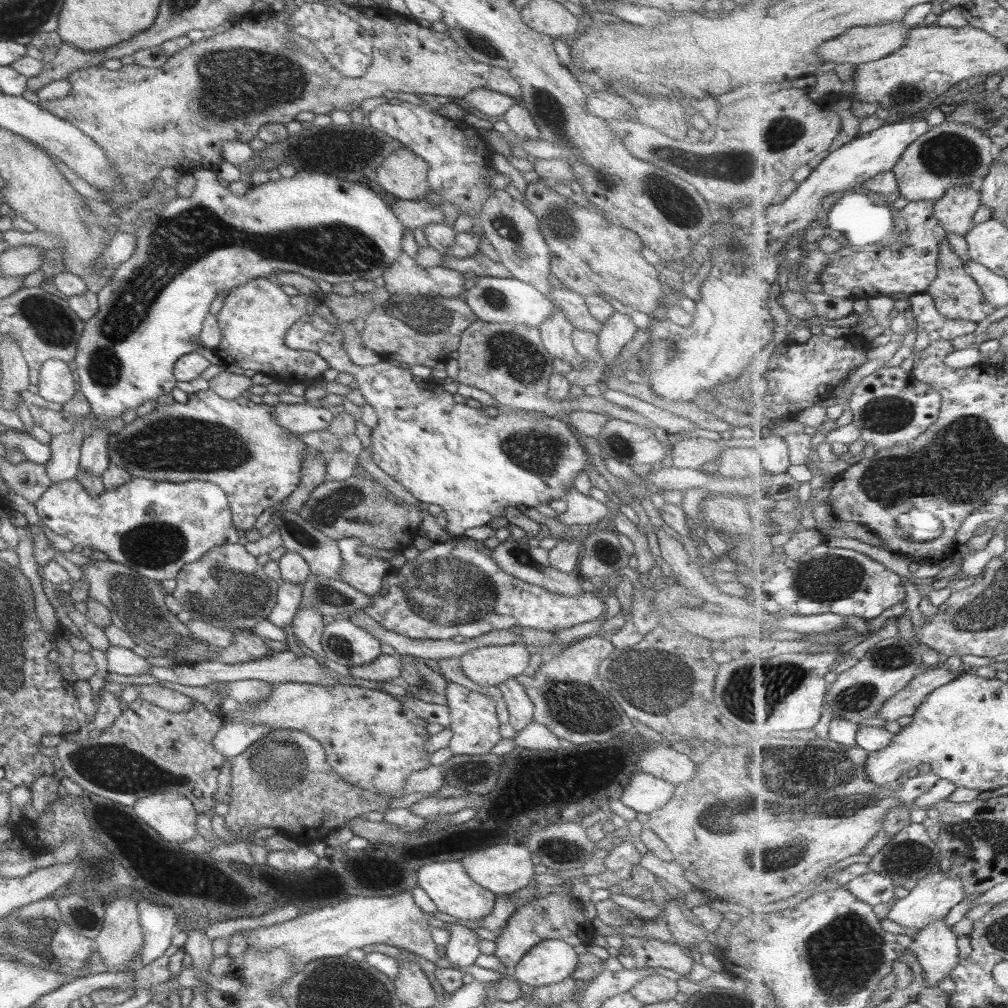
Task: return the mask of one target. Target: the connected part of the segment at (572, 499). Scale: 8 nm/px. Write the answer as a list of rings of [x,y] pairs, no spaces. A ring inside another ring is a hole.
[[[576,490],[567,492],[563,499],[566,504],[565,512],[558,514],[555,518],[563,526],[580,524],[587,529],[592,529],[594,524],[601,518],[605,518],[605,514],[607,514],[605,503],[601,503]]]

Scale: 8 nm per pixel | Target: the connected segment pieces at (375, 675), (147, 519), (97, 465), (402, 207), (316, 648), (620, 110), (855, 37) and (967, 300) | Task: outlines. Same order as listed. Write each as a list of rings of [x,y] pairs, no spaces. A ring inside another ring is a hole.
[[[384,650],[373,662],[363,666],[351,666],[349,672],[355,679],[384,682],[399,676],[402,668],[400,655]]]
[[[73,478],[50,484],[49,488],[44,490],[43,494],[40,494],[40,497],[33,504],[38,518],[41,518],[41,522],[43,522],[43,527],[47,526],[51,532],[67,538],[73,546],[78,545],[81,548],[91,548],[92,550],[102,552],[107,556],[107,560],[115,562],[115,564],[123,564],[123,566],[127,566],[129,570],[133,570],[133,572],[139,574],[144,579],[158,583],[163,580],[175,579],[175,576],[184,565],[199,560],[211,548],[223,546],[223,544],[235,544],[239,539],[235,533],[236,528],[232,525],[232,514],[229,510],[225,493],[217,485],[207,481],[191,479],[181,483],[171,483],[157,482],[149,478],[131,478],[121,484],[121,486],[104,490],[99,496],[89,496],[89,493],[81,486],[80,482]]]
[[[100,426],[80,442],[78,465],[84,474],[100,478],[110,464],[106,449],[106,435],[106,430]]]
[[[425,198],[418,201],[398,199],[389,205],[389,210],[401,222],[401,226],[409,231],[423,229],[429,224],[444,223],[439,207],[430,205]]]
[[[303,608],[293,616],[290,629],[295,639],[305,648],[309,648],[313,654],[324,657],[320,637],[323,631],[323,618],[317,610],[313,608]]]
[[[589,91],[585,101],[587,101],[585,102],[587,113],[593,117],[601,118],[605,122],[607,120],[615,120],[615,122],[629,120],[629,114],[633,112],[631,103],[627,103],[627,100],[613,92]]]
[[[901,21],[875,26],[854,26],[841,36],[822,42],[822,45],[818,48],[818,55],[821,57],[822,63],[847,63],[858,66],[867,62],[875,62],[887,58],[887,56],[905,46],[908,32],[911,30],[912,26],[903,25]]]
[[[947,237],[944,238],[938,257],[938,277],[930,284],[928,293],[943,316],[953,320],[983,322],[995,312],[996,306],[986,299],[982,286],[967,272],[966,265],[967,262],[952,249]]]

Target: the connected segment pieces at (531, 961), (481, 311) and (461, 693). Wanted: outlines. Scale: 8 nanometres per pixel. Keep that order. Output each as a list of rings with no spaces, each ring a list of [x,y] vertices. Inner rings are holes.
[[[548,938],[532,946],[511,969],[516,982],[527,986],[547,986],[561,982],[576,967],[573,947],[561,940]]]
[[[481,276],[473,287],[464,291],[465,304],[470,311],[483,322],[524,324],[531,328],[538,327],[554,312],[552,302],[544,297],[534,286],[514,278],[495,278]]]
[[[448,683],[445,686],[445,700],[449,713],[448,729],[452,732],[452,737],[447,743],[447,748],[453,755],[480,755],[489,752],[492,746],[500,739],[499,724],[495,713],[493,699],[486,693],[477,694],[469,692],[461,686]]]

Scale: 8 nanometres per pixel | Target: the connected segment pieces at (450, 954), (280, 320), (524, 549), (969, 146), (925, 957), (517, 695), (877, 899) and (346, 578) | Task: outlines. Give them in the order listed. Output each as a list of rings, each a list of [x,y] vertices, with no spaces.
[[[445,923],[445,928],[449,939],[445,945],[447,957],[443,964],[457,969],[473,964],[480,954],[478,940],[482,933],[454,923]]]
[[[252,278],[249,282],[236,286],[226,294],[221,304],[215,316],[221,333],[221,341],[213,352],[224,365],[255,370],[288,386],[307,380],[317,380],[323,370],[328,370],[325,361],[318,354],[293,350],[284,344],[286,330],[297,318],[307,313],[320,316],[340,330],[342,349],[346,351],[352,364],[365,367],[383,360],[379,354],[361,344],[359,333],[355,334],[357,330],[354,329],[352,323],[334,321],[331,311],[321,299],[309,298],[299,293],[289,296],[266,278]]]
[[[508,539],[501,542],[498,546],[495,546],[491,550],[491,560],[497,564],[497,567],[501,568],[506,574],[517,578],[518,580],[542,587],[544,590],[553,592],[553,594],[559,594],[559,596],[565,596],[565,598],[573,598],[573,596],[579,596],[583,594],[583,590],[575,573],[564,574],[555,569],[551,569],[549,560],[547,559],[547,551],[541,548],[532,548],[526,543],[526,539],[522,541]]]
[[[944,120],[940,125],[933,126],[927,134],[923,134],[914,145],[909,146],[892,171],[896,174],[901,196],[912,202],[923,200],[937,202],[943,199],[951,186],[971,185],[981,190],[981,184],[990,173],[995,160],[995,151],[995,143],[985,131],[978,130],[973,125]]]
[[[938,920],[919,930],[914,937],[911,950],[915,952],[917,962],[924,971],[924,980],[928,988],[951,977],[953,969],[960,963],[957,936],[945,920]]]
[[[515,678],[507,679],[496,686],[501,692],[505,705],[507,706],[509,723],[516,732],[519,732],[526,724],[532,721],[534,713],[533,704],[528,700],[521,688],[521,684],[515,682]]]
[[[867,871],[865,874],[849,881],[845,887],[859,900],[871,906],[896,901],[897,886],[894,880],[875,871]]]
[[[341,538],[336,544],[341,556],[339,582],[344,582],[355,592],[361,592],[365,596],[375,595],[381,587],[383,577],[391,570],[389,562],[381,558],[359,555],[357,549],[360,542],[355,538]]]

